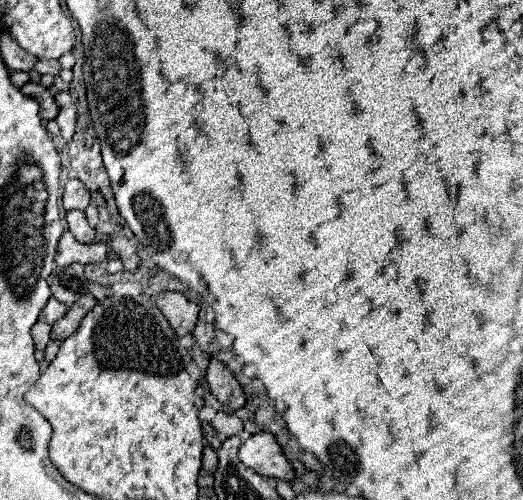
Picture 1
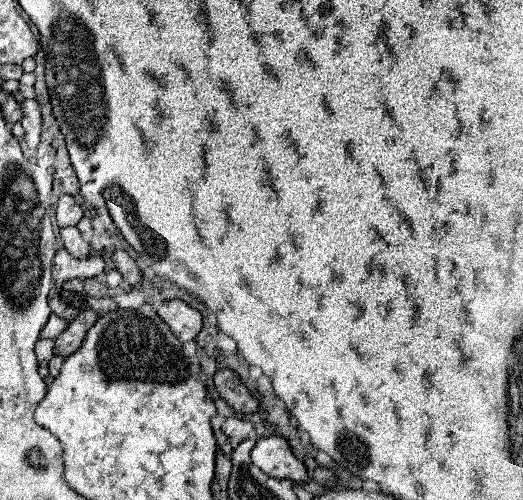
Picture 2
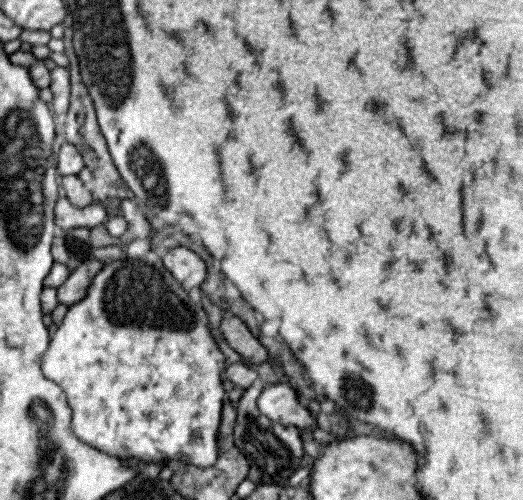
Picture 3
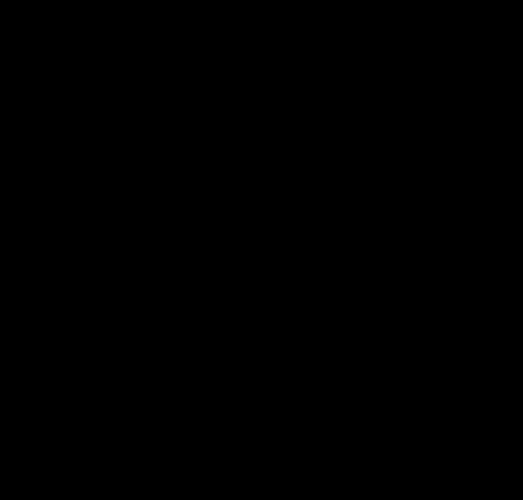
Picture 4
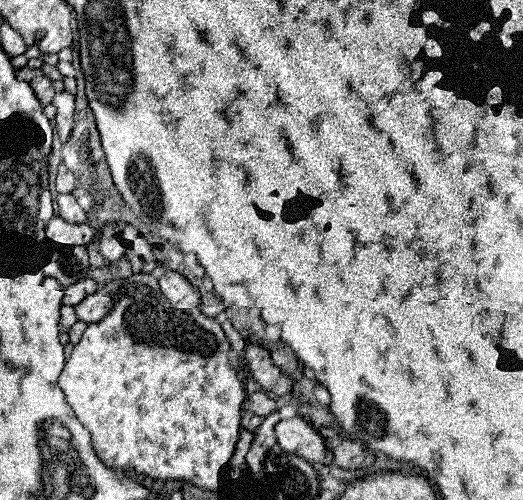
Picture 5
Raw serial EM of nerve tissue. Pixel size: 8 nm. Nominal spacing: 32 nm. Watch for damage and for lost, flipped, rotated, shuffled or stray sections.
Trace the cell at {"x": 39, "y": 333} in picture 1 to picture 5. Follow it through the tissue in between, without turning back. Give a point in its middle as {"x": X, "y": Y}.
{"x": 68, "y": 313}

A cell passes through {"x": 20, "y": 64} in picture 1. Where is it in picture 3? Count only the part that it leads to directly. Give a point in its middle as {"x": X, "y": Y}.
{"x": 7, "y": 31}

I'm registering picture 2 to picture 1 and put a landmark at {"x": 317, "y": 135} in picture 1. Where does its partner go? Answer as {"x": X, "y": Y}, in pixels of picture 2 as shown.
{"x": 295, "y": 146}

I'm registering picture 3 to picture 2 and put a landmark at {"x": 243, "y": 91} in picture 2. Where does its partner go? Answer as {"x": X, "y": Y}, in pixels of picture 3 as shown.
{"x": 270, "y": 53}

